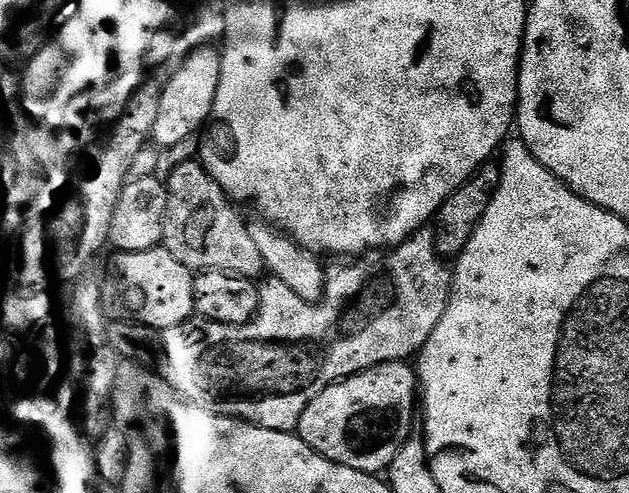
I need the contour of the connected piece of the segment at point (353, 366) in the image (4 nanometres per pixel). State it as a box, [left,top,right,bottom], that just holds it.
[163,233,453,433]

